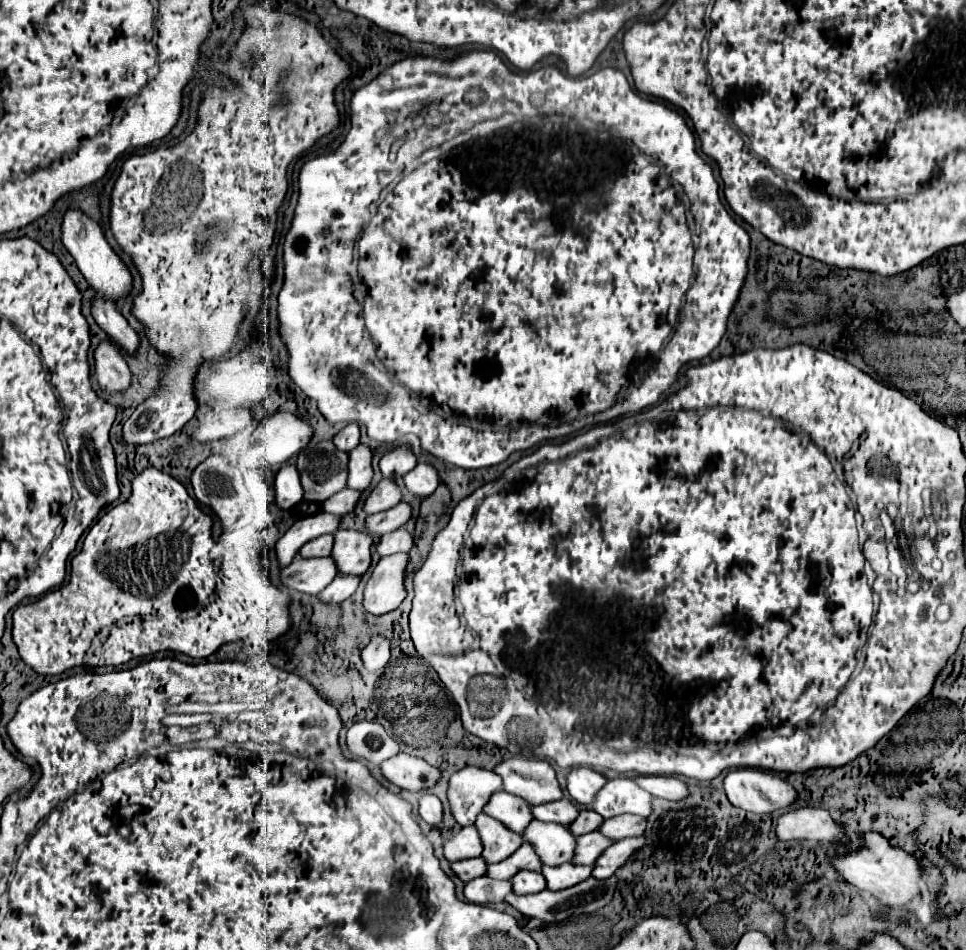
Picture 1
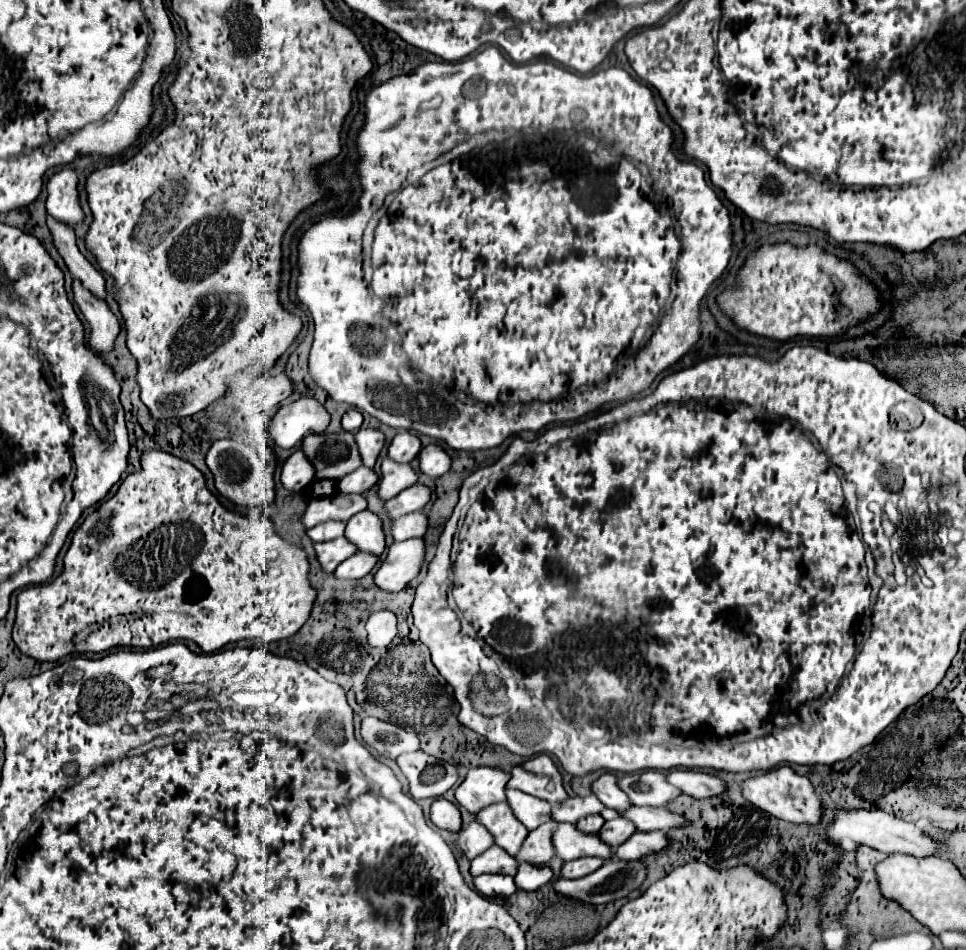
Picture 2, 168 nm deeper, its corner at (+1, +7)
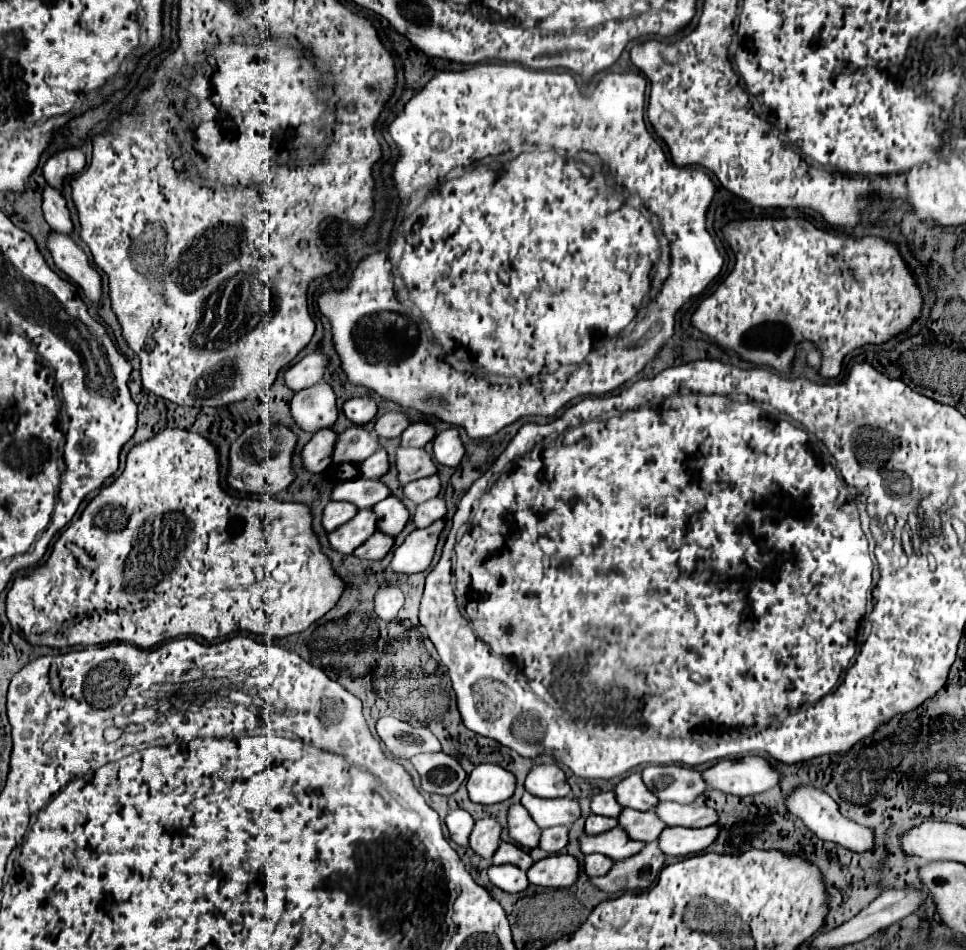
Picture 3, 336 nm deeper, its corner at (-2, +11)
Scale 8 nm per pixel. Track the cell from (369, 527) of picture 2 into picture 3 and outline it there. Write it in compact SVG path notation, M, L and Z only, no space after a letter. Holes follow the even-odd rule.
M393 496L375 504L373 512L377 514L377 530L391 538L395 538L403 530L405 522L409 520L407 508L401 504L401 500L397 500Z

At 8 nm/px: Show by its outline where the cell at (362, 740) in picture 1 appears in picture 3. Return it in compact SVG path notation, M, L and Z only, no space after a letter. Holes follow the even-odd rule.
M393 716L379 718L375 728L379 738L395 758L411 758L421 752L441 750L439 740L429 732L429 728L413 728L411 724Z

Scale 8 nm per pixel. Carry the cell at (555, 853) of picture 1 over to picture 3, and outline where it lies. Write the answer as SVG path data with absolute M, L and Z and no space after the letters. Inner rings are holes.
M615 826L607 832L595 834L595 836L583 834L577 840L579 840L579 848L583 854L599 852L599 854L609 856L611 860L625 860L627 856L633 856L635 852L639 852L645 846L643 842L627 840L627 834L619 826Z

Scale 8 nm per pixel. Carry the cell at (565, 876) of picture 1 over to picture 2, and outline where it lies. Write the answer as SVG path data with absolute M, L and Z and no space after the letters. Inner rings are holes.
M578 858L578 860L564 862L562 878L582 878L582 876L588 876L594 870L598 870L602 864L604 864L604 860L600 860L600 858Z

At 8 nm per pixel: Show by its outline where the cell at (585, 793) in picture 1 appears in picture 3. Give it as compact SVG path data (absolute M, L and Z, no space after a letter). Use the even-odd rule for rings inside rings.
M631 774L623 778L615 786L615 796L621 806L633 808L633 810L651 810L657 804L657 798L645 788L643 780L639 774Z

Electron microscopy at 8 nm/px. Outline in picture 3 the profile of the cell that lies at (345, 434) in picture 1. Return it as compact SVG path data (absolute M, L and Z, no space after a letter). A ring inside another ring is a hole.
M351 398L343 404L343 412L353 424L363 426L369 420L373 420L373 416L377 414L377 406L369 398Z

